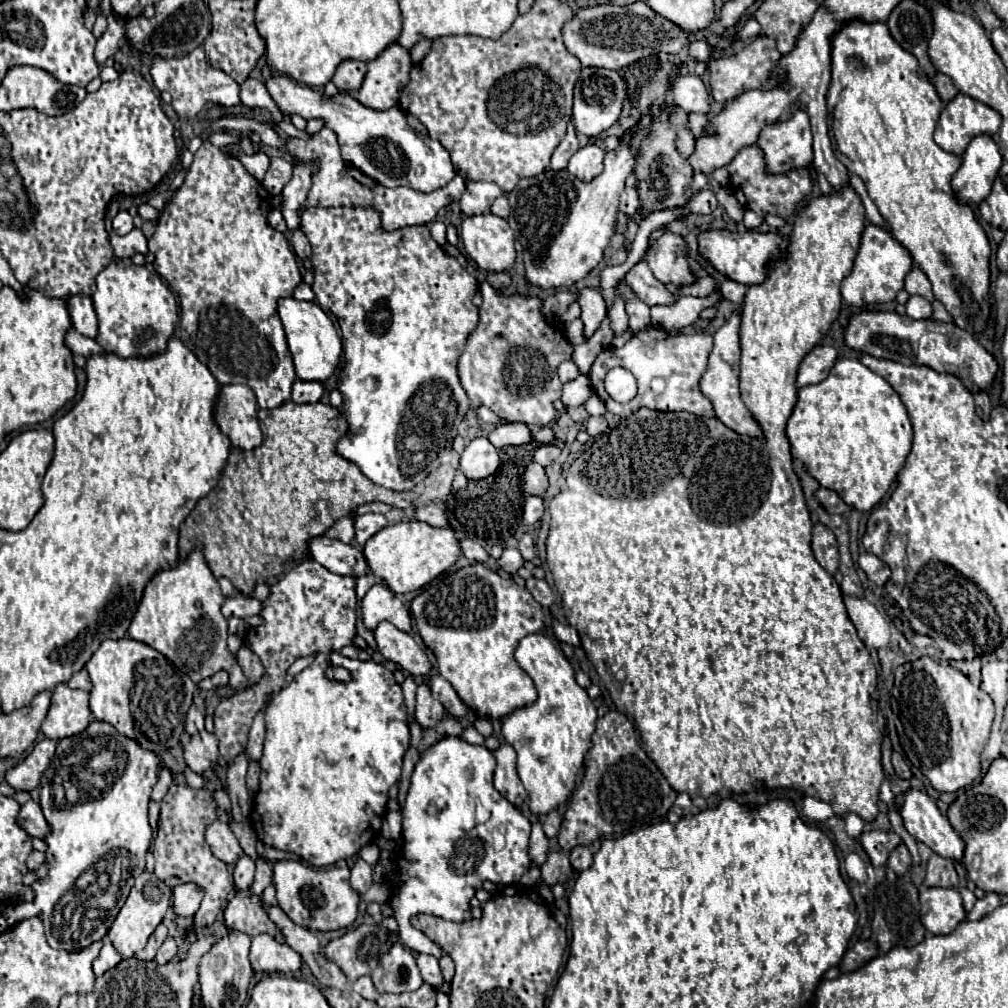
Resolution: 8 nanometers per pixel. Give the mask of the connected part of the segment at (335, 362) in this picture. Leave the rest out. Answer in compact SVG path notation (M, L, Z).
M293 297L279 299L279 317L285 327L287 345L293 355L295 373L303 381L327 381L339 366L339 357L343 353L342 338L339 336L333 321L315 301L297 301Z

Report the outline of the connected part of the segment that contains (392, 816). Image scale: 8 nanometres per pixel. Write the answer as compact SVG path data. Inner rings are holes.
M401 810L389 811L386 813L382 827L382 837L389 840L397 840L401 837L402 832L402 812Z

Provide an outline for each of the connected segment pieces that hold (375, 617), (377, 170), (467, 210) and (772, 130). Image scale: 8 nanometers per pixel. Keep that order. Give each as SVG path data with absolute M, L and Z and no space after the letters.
M373 585L361 603L361 615L367 629L375 629L379 621L393 623L399 631L411 631L411 615L403 601L385 585Z
M283 75L271 77L265 85L285 117L301 115L307 121L323 119L325 127L337 133L343 159L385 187L405 185L415 191L431 193L445 187L455 177L451 157L443 149L443 145L439 141L433 141L425 133L409 127L399 105L387 111L373 111L369 107L363 107L355 97L347 93L325 97L321 91L313 91L311 87L299 85Z
M469 181L461 197L461 211L467 217L489 213L489 205L493 205L499 195L503 195L503 191L499 185L493 185L493 181Z
M797 110L787 121L777 121L777 123L763 125L755 145L763 151L765 173L769 173L769 175L785 175L793 169L809 167L813 163L813 147L811 147L813 137L811 137L811 125L809 125L807 113Z

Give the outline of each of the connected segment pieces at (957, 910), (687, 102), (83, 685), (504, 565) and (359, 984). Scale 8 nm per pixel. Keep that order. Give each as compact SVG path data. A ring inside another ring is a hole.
M925 887L919 893L919 901L921 923L933 935L947 935L965 919L961 895L953 887Z
M679 73L671 83L671 101L683 107L687 113L707 113L709 111L709 91L697 75Z
M81 669L81 671L77 671L69 681L67 681L67 685L71 687L71 689L83 689L83 691L90 692L91 690L91 681L89 678L89 673L85 671L85 669Z
M507 547L501 555L501 559L497 559L497 565L507 573L517 573L523 567L523 563L525 563L525 559L521 557L519 549L515 549L515 547Z
M359 977L357 981L353 981L353 991L357 991L361 997L371 999L371 1001L375 1001L379 997L379 991L375 989L371 977Z

